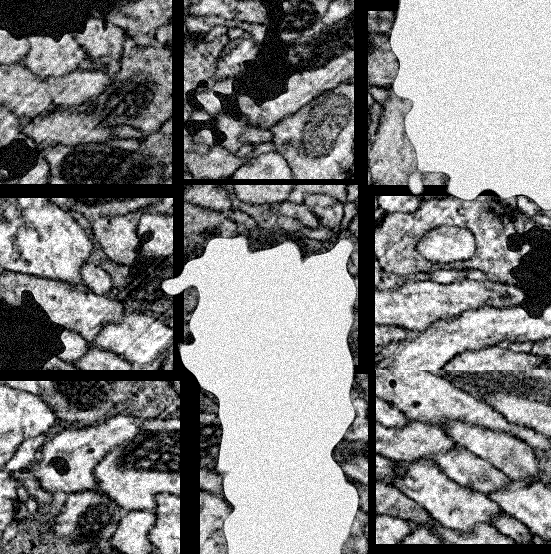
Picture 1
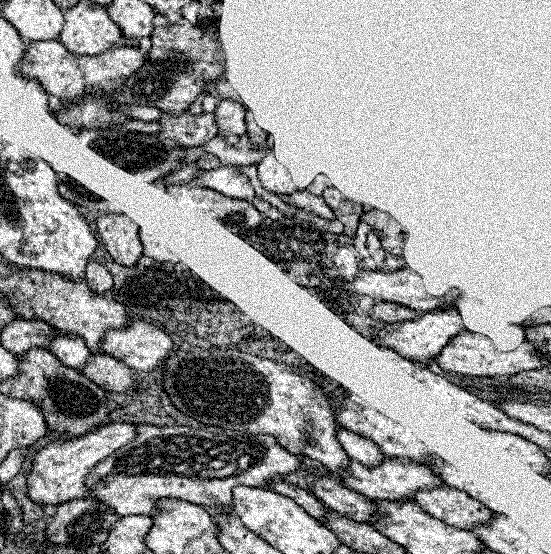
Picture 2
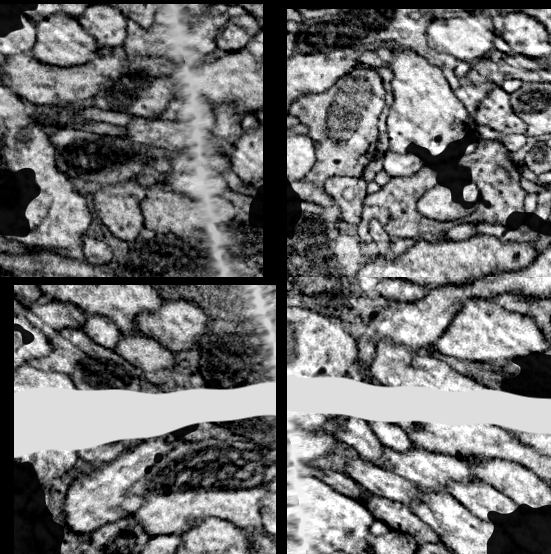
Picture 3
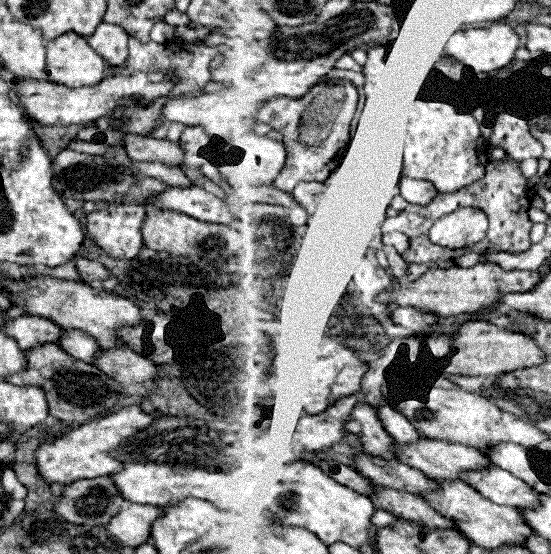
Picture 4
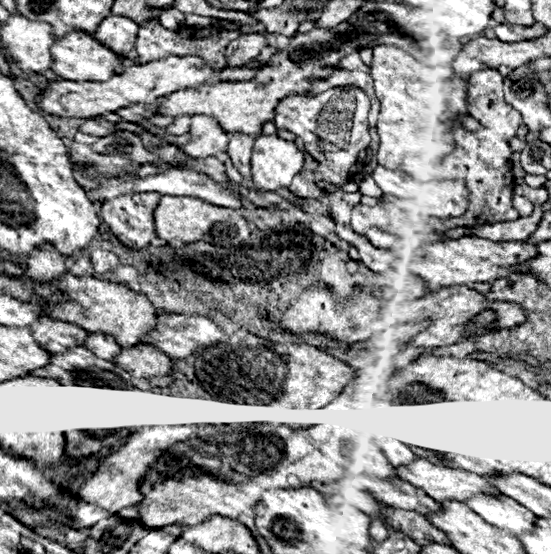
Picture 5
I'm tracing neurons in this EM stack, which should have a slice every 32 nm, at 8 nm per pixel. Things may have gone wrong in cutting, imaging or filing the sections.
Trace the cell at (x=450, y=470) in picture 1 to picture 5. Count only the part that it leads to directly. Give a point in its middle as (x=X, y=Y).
(x=506, y=512)

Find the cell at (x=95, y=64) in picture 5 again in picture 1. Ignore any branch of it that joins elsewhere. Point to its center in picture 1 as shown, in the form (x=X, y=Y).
(x=54, y=53)

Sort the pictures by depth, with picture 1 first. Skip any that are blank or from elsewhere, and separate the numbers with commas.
1, 2, 3, 4, 5

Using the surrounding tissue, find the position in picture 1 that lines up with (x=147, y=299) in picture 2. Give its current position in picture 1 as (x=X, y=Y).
(x=150, y=293)

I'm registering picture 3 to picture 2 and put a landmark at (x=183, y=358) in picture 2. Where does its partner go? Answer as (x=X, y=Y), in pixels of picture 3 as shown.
(x=215, y=333)

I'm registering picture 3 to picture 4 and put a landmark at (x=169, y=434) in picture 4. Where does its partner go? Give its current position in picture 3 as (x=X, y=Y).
(x=192, y=458)

